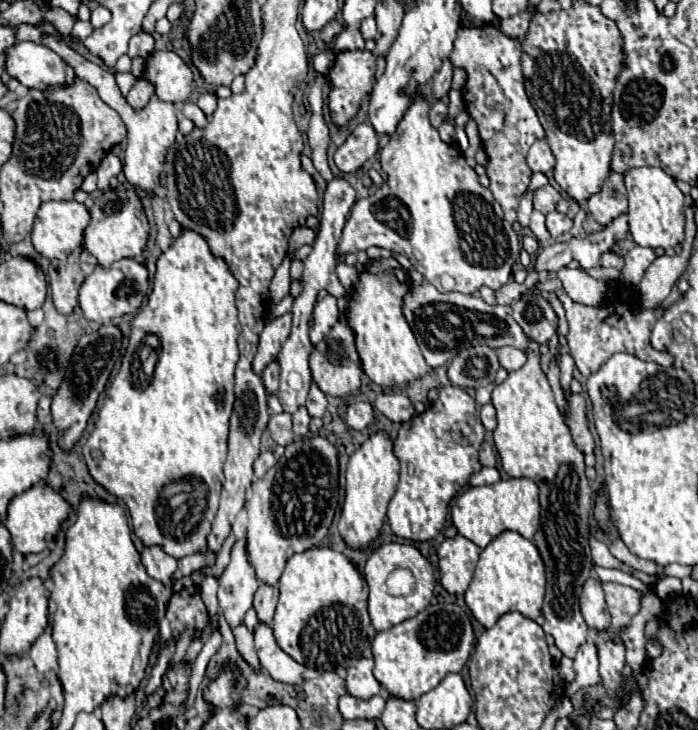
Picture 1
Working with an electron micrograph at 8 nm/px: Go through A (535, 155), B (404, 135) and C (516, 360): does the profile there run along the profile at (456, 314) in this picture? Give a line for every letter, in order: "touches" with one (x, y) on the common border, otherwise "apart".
A: apart
B: touches (449, 290)
C: touches (513, 347)

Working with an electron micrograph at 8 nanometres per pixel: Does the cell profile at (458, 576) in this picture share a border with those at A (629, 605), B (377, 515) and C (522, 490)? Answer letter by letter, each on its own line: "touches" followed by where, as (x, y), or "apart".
A: apart
B: apart
C: touches (470, 540)

